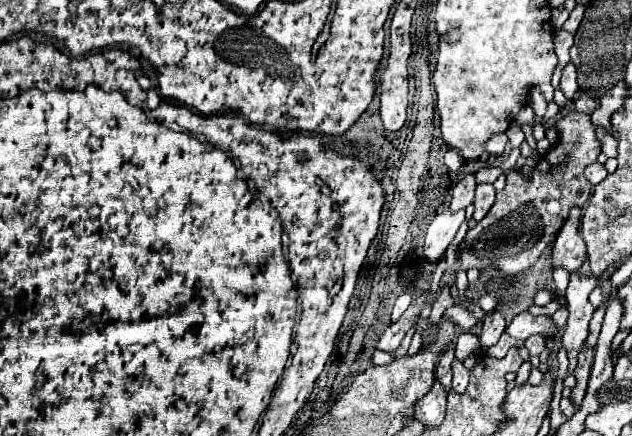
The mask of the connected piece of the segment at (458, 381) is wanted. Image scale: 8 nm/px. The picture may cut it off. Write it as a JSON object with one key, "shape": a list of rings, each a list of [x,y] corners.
{"shape":[[[455,358],[453,360],[453,384],[451,384],[451,388],[461,394],[461,392],[465,392],[467,384],[469,384],[469,370],[463,366],[461,360]]]}

